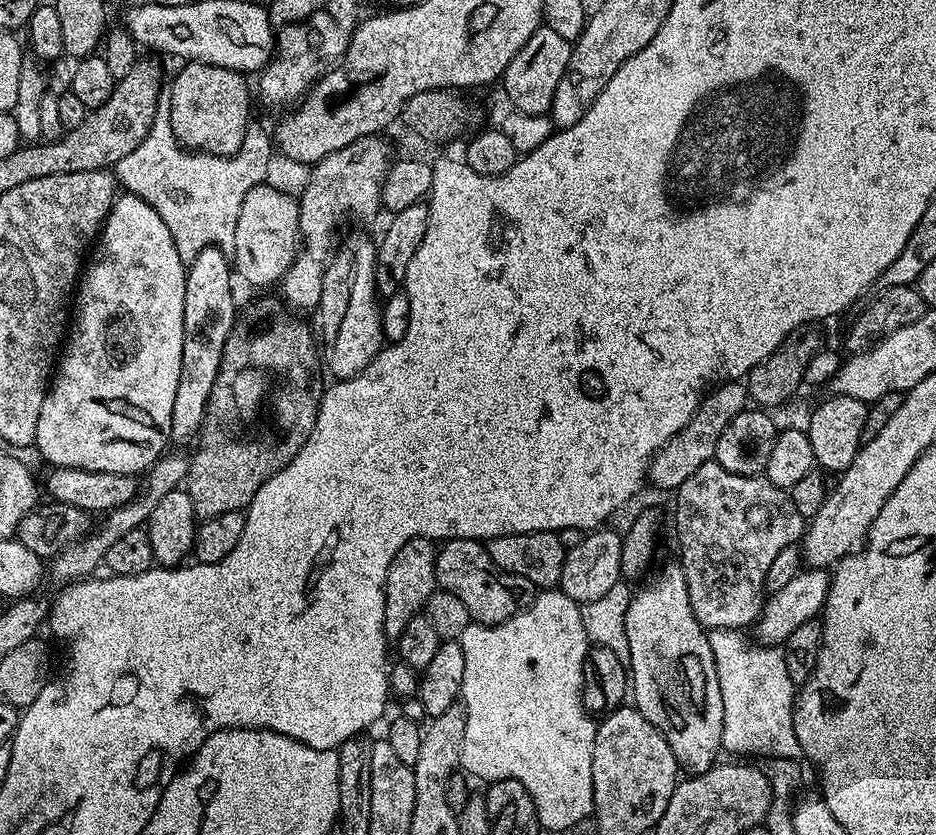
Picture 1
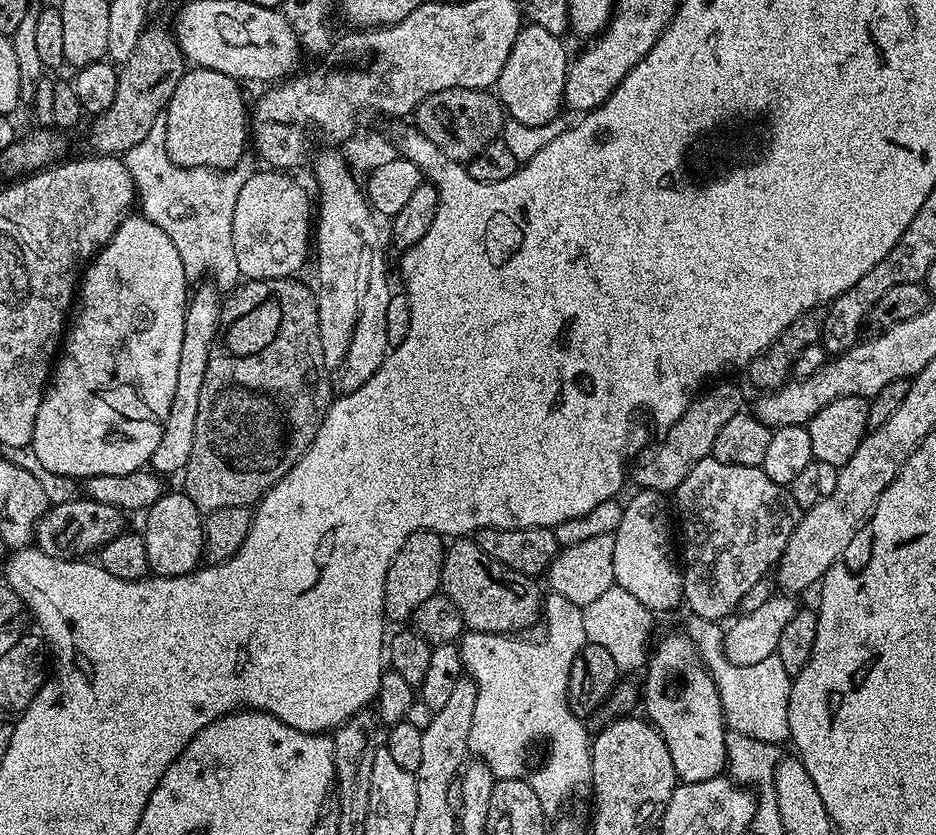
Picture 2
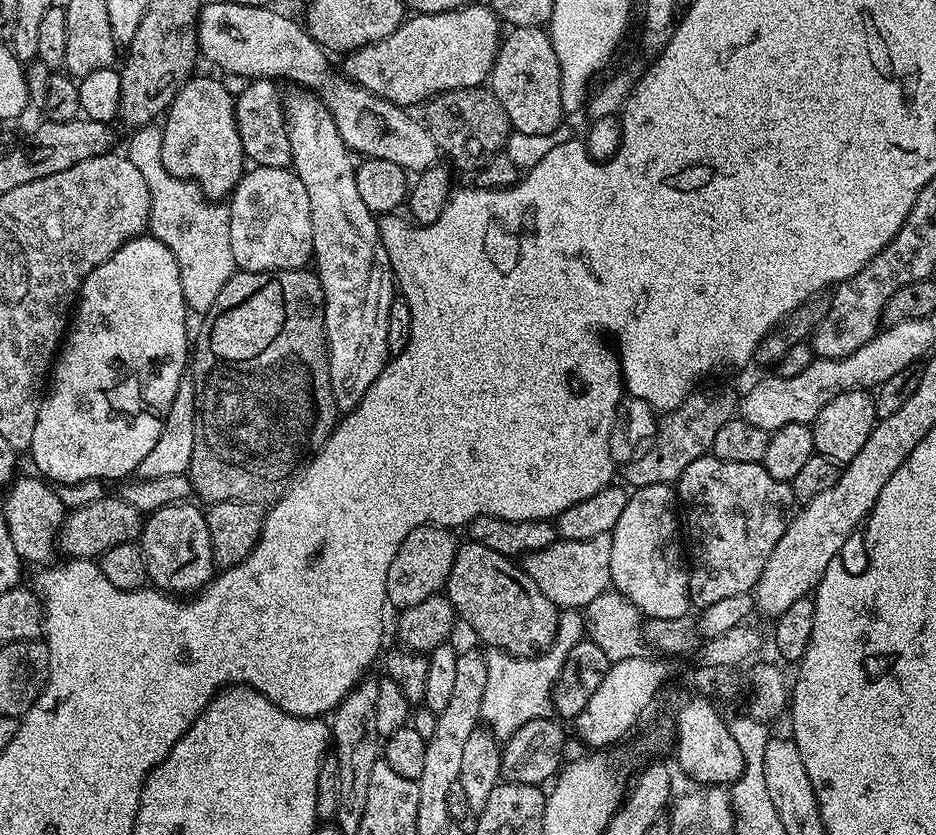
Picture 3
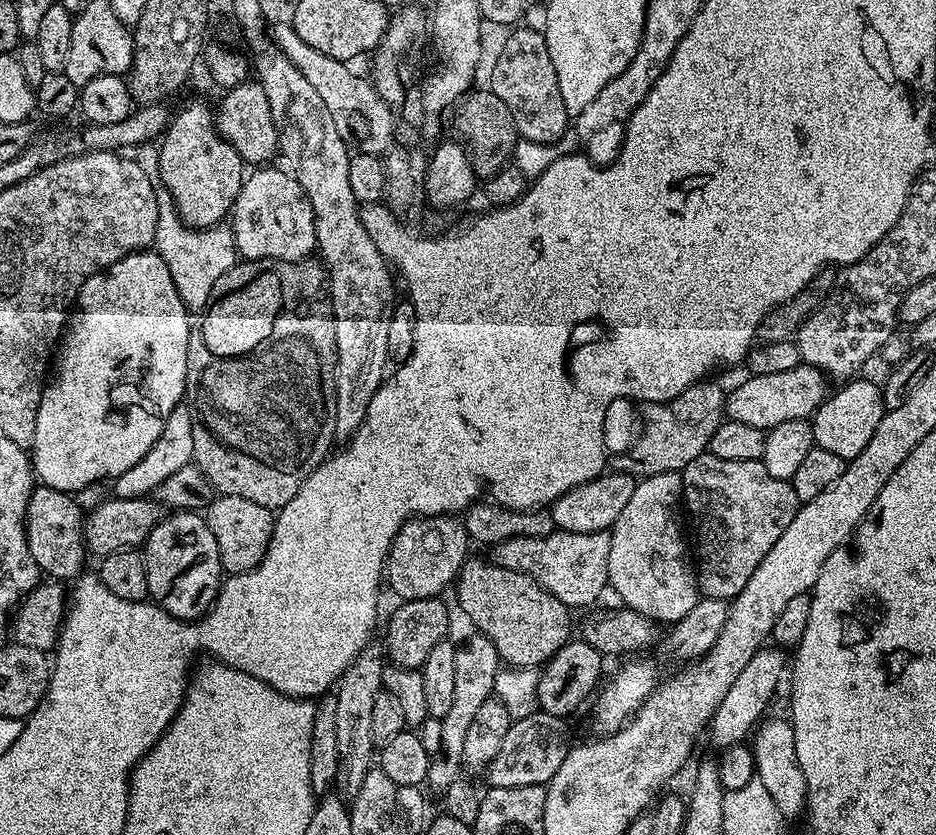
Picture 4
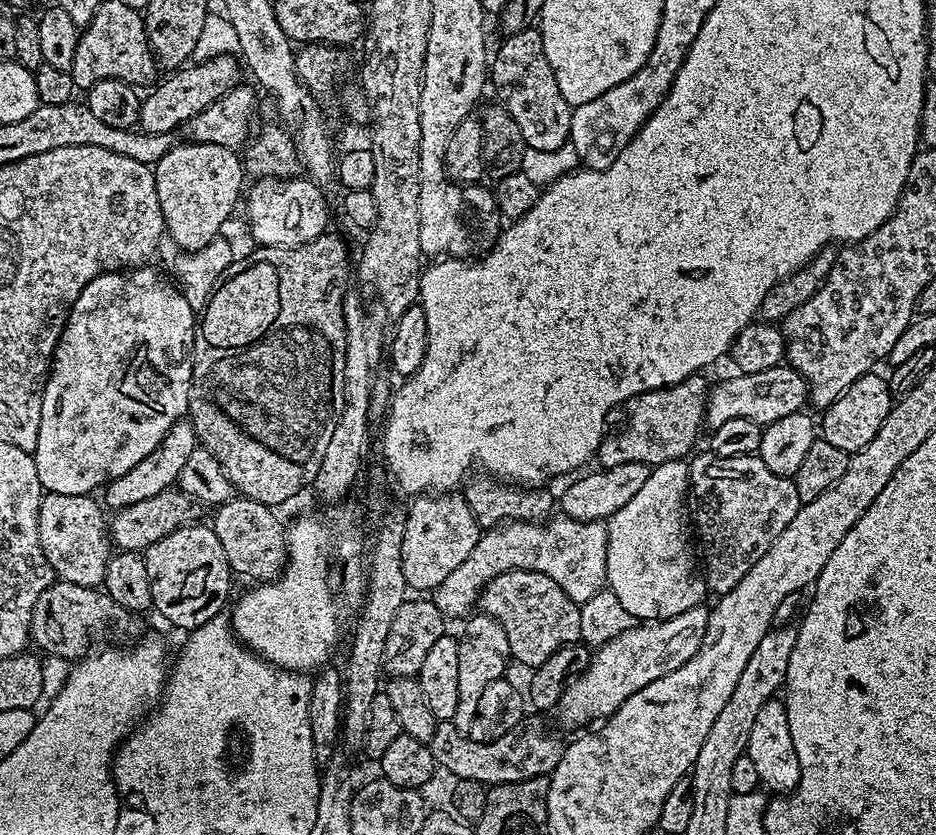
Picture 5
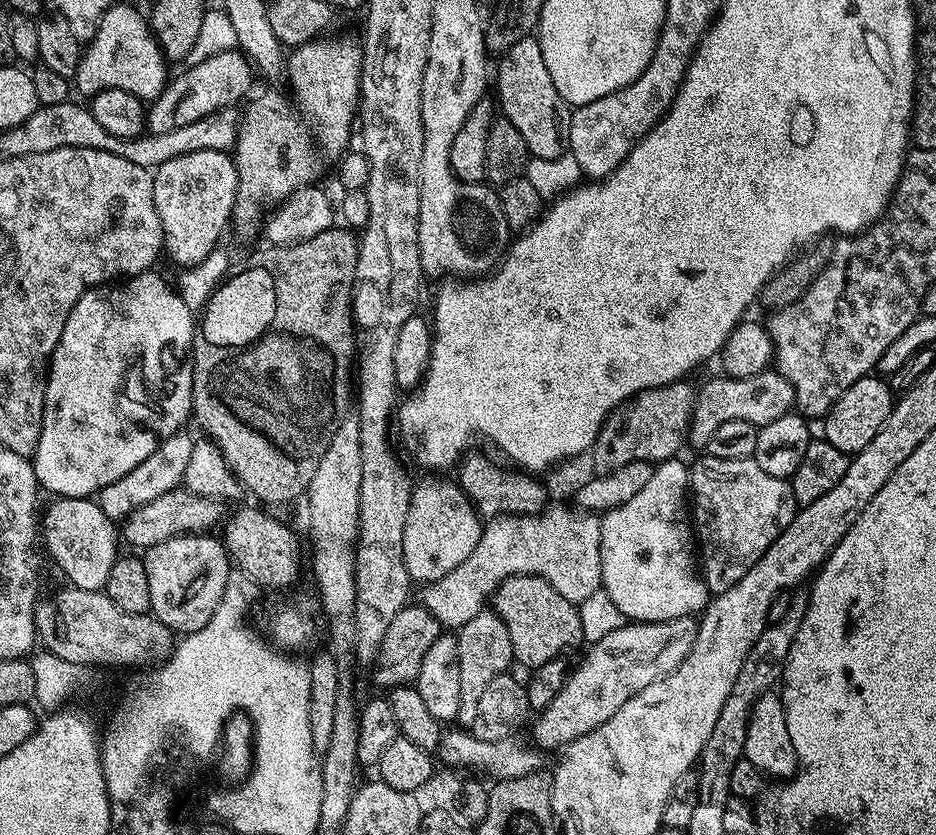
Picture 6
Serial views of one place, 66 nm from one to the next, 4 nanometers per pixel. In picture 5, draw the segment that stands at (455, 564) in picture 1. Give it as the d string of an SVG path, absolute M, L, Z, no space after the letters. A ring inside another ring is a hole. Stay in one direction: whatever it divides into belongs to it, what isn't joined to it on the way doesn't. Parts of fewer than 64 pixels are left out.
M510 570L506 574L498 574L498 578L494 578L480 591L478 604L483 615L494 618L502 626L502 630L506 630L506 642L510 642L512 651L511 659L515 663L517 660L518 663L525 664L528 670L534 670L539 664L546 662L550 654L562 650L568 644L575 644L581 639L581 605L570 599L562 590L562 586L554 582L554 578L546 578L546 574L541 572Z

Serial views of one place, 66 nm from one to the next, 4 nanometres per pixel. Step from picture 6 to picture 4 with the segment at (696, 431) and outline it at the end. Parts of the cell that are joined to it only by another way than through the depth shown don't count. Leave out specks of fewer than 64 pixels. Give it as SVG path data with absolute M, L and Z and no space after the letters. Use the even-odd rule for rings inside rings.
M803 362L794 370L782 370L782 374L749 375L747 379L727 393L724 402L727 419L765 430L782 426L782 422L808 420L830 392L824 373Z

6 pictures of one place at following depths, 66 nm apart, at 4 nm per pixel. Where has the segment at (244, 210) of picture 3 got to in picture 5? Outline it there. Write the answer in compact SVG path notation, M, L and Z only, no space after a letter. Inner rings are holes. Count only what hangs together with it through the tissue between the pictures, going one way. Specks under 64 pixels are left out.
M264 178L259 182L256 182L256 185L252 188L252 193L250 193L250 188L250 191L246 196L246 204L248 200L248 228L252 231L253 238L257 240L255 242L257 245L267 246L270 248L297 248L300 244L308 244L311 240L317 240L319 236L325 235L327 228L324 227L328 224L328 202L324 198L323 192L320 190L321 185L311 178L303 178L304 180L300 179L301 178L288 178L281 182L276 178Z

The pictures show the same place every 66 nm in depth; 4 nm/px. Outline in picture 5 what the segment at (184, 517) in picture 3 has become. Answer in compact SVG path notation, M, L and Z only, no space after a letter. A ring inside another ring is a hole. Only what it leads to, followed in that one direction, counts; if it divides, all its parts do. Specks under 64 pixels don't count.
M193 522L181 526L166 538L158 538L142 555L146 574L150 574L152 608L160 611L176 628L201 628L225 611L228 591L232 588L234 573L226 562L226 550L218 542L218 534L207 523Z

